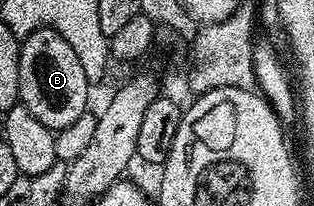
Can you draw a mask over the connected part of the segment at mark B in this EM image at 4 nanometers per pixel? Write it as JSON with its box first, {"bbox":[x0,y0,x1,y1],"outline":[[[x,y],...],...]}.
{"bbox":[18,27,92,133],"outline":[[[41,27],[39,31],[33,31],[31,35],[25,36],[21,40],[20,49],[20,93],[18,98],[21,106],[26,107],[36,117],[36,121],[41,121],[49,131],[55,133],[62,131],[66,126],[72,125],[81,114],[88,111],[86,102],[90,99],[92,84],[88,77],[84,77],[84,65],[80,65],[80,60],[76,58],[76,52],[72,50],[72,45],[47,27]]]}

